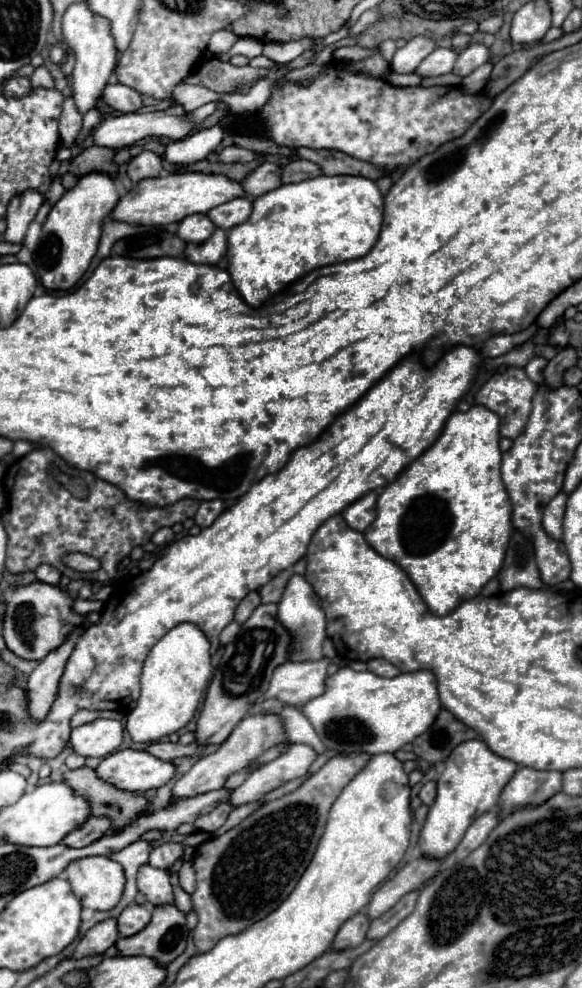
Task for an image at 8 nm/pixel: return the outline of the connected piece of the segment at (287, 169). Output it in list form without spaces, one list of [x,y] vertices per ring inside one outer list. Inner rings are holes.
[[[292,160],[282,168],[282,182],[302,182],[320,174],[320,168],[308,160]]]

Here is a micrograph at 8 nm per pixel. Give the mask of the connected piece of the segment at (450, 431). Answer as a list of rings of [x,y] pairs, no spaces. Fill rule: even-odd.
[[[472,406],[468,412],[454,412],[448,420],[446,420],[446,426],[440,434],[440,438],[420,456],[416,458],[398,478],[396,482],[392,482],[390,486],[386,486],[380,496],[378,496],[378,502],[376,502],[376,520],[368,526],[368,530],[364,532],[368,544],[378,552],[382,554],[384,558],[396,562],[408,576],[410,580],[414,582],[416,590],[420,592],[422,600],[428,604],[430,612],[436,614],[436,616],[446,616],[450,614],[458,604],[462,604],[464,600],[470,600],[474,598],[482,586],[492,580],[492,576],[498,574],[502,562],[504,562],[504,554],[506,554],[506,548],[508,548],[508,540],[510,540],[510,532],[512,532],[512,504],[510,504],[510,498],[508,498],[508,492],[504,488],[504,482],[500,478],[500,460],[502,460],[502,452],[500,452],[500,418],[486,410],[484,406]]]

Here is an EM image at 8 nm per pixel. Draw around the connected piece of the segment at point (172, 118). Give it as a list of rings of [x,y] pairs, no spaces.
[[[174,104],[162,112],[150,112],[150,114],[132,112],[132,114],[108,116],[94,128],[92,138],[94,138],[96,146],[106,146],[106,148],[126,148],[142,138],[148,138],[148,136],[166,136],[172,140],[182,140],[192,132],[192,126],[186,122],[184,116],[186,116],[186,110],[180,104]]]

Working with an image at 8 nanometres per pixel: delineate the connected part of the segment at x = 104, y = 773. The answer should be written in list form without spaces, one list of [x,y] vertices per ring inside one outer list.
[[[118,750],[100,762],[96,776],[120,790],[142,792],[166,784],[174,776],[174,766],[140,750]]]

